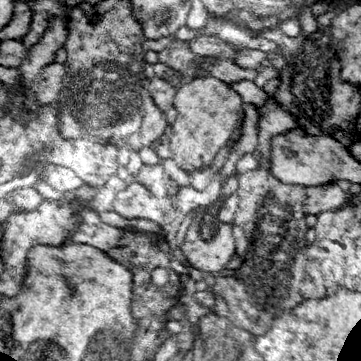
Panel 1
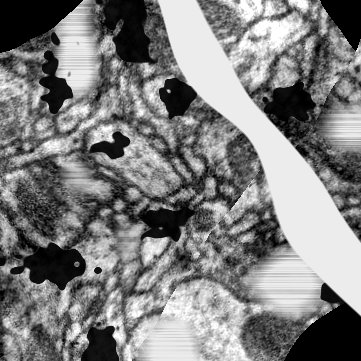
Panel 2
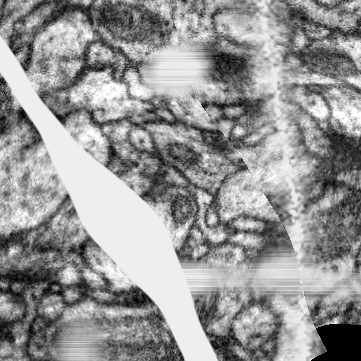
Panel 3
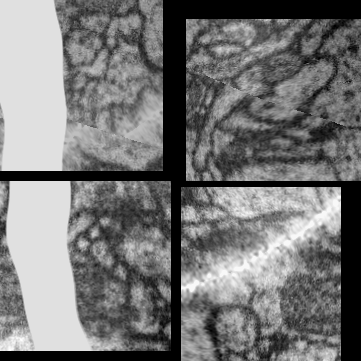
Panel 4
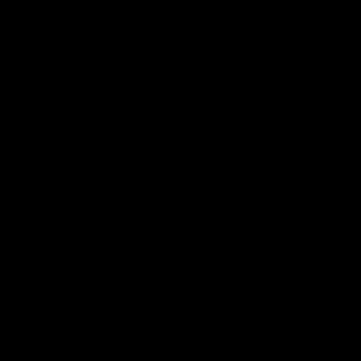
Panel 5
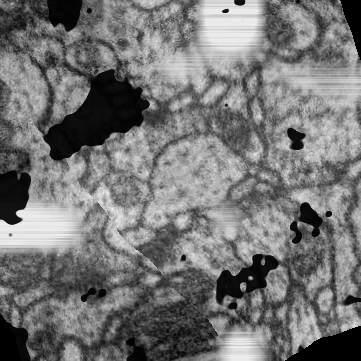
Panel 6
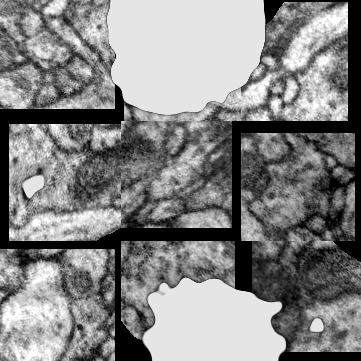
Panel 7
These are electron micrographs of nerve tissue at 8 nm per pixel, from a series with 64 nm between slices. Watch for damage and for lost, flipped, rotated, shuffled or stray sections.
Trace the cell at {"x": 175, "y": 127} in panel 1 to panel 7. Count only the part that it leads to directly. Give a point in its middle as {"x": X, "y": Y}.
{"x": 38, "y": 324}

